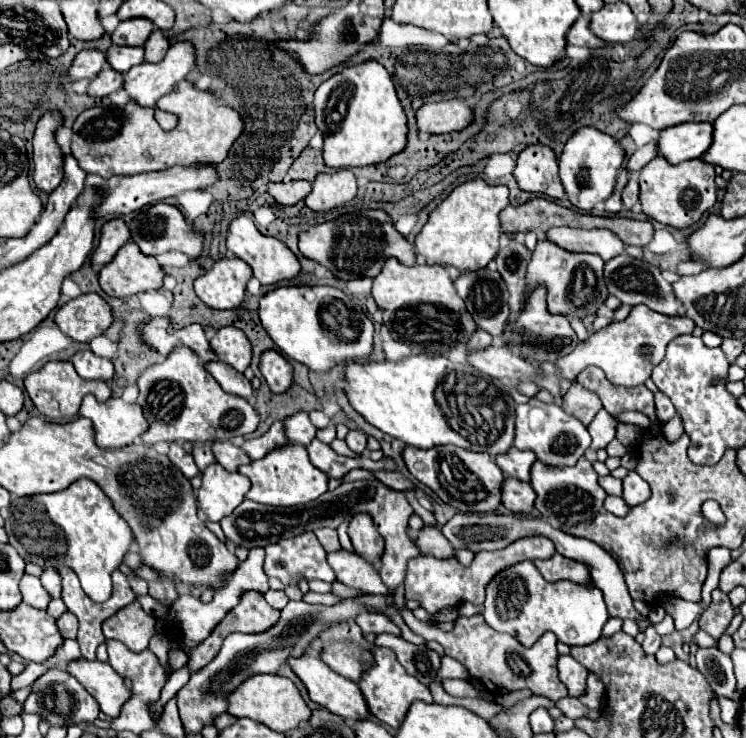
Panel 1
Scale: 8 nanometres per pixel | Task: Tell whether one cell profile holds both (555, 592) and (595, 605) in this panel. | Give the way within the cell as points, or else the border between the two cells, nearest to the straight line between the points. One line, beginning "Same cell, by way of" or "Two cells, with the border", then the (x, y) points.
Same cell, by way of (573, 601)

